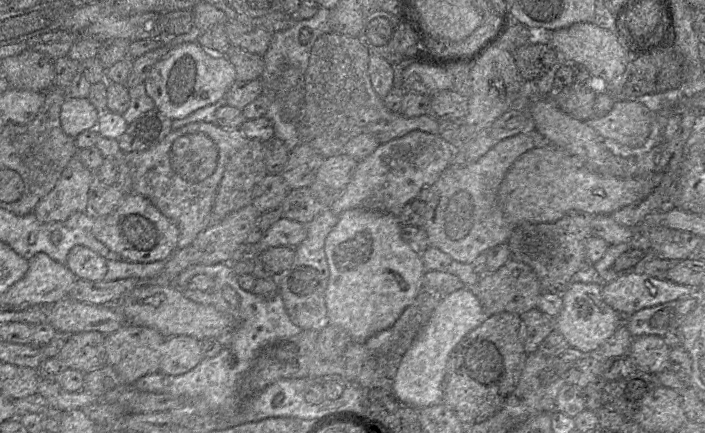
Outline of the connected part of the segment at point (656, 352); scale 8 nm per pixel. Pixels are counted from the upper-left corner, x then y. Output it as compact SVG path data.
M643 335L633 337L629 356L637 369L658 375L669 368L670 349L663 337Z

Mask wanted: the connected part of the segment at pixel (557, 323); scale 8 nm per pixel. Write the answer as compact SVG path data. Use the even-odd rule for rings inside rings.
M597 283L569 284L561 294L562 309L554 319L554 329L563 336L569 347L579 350L583 355L589 355L599 348L618 328L617 312L602 299L601 285Z

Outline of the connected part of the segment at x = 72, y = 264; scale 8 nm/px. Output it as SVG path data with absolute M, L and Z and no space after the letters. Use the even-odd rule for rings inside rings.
M76 245L69 251L65 265L77 279L102 281L107 272L106 261L91 249Z

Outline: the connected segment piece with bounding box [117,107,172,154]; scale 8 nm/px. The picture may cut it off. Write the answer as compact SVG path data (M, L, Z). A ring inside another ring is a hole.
M155 107L127 125L125 132L117 139L118 146L125 154L152 148L171 131L171 122L172 119Z

